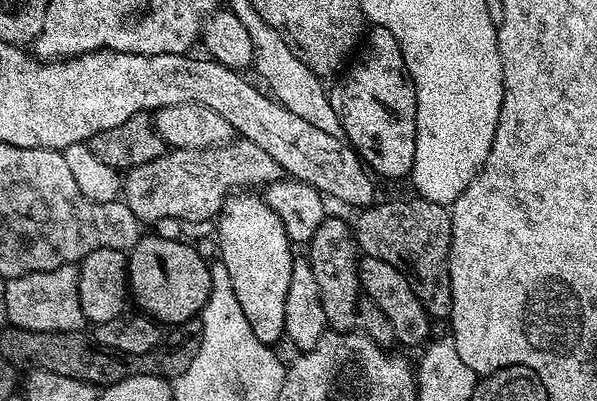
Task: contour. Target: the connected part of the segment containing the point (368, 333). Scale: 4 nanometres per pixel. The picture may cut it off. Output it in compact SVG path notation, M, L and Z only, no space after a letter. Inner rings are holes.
M325 215L322 226L314 230L314 238L306 245L306 259L312 265L314 278L322 298L322 310L328 319L328 328L337 332L356 332L359 336L370 338L381 346L392 346L397 343L394 326L389 318L382 314L364 293L360 281L358 263L358 244L354 239L354 228L340 216ZM392 344L392 345L388 345Z

